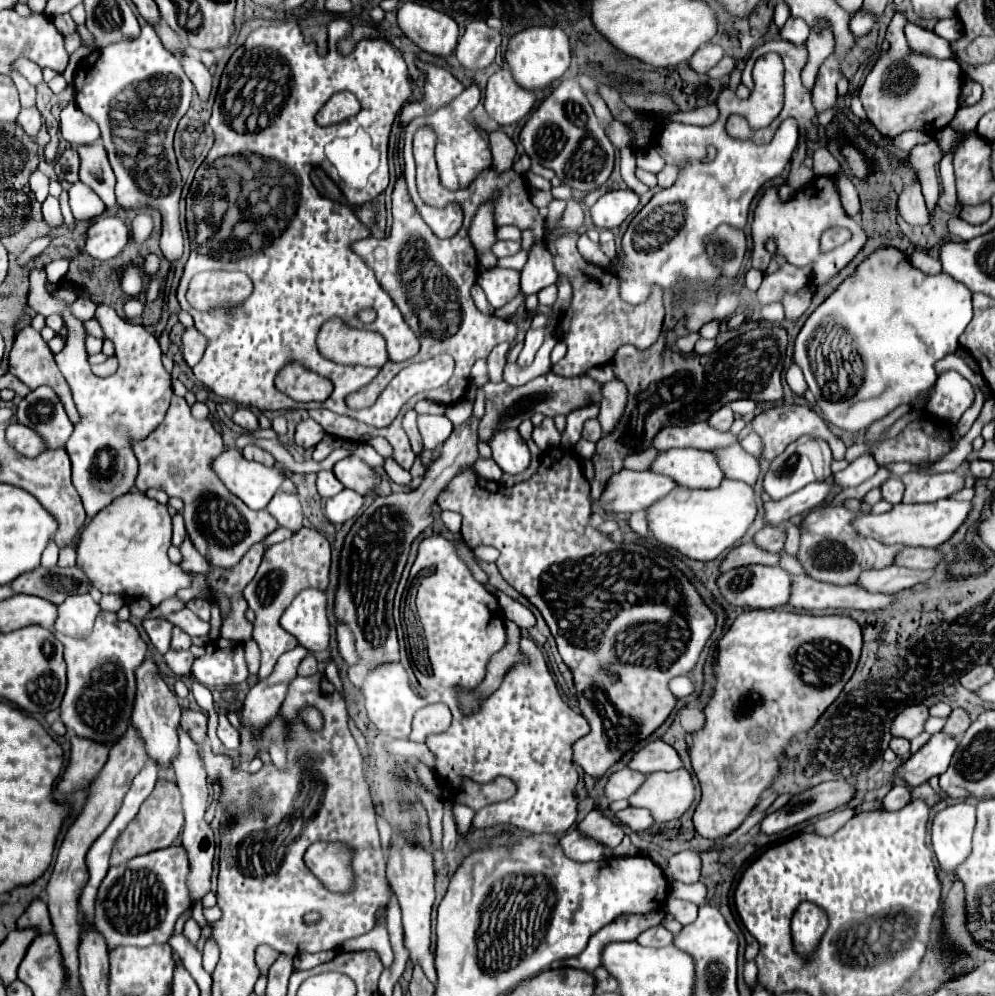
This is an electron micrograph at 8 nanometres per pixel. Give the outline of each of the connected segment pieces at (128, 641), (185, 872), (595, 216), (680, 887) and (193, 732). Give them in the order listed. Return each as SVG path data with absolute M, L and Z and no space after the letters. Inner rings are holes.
M101 611L93 633L85 639L71 639L61 633L55 637L65 645L67 691L61 703L61 721L77 735L97 743L117 743L127 733L137 693L135 671L145 661L147 647L129 621L117 621L115 613Z
M171 845L131 859L125 867L111 867L103 879L95 903L95 927L103 933L109 949L117 945L147 947L165 943L177 917L189 909L189 861L185 847Z
M615 189L603 195L593 207L591 207L591 219L595 227L601 229L615 229L619 227L633 211L637 211L641 205L641 197L633 193L631 189Z
M673 881L669 895L671 897L679 897L679 899L687 899L687 901L693 901L693 903L701 905L707 899L707 887L701 881L691 883L691 885L685 885L681 881Z
M183 709L181 729L185 729L185 733L189 733L189 737L193 737L193 741L199 745L207 741L207 717L201 711Z

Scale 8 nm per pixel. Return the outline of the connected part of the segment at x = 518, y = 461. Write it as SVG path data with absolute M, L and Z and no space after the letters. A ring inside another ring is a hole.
M505 429L495 433L493 439L489 441L489 447L493 449L493 459L503 469L503 473L519 475L531 463L529 447L521 439L517 429Z

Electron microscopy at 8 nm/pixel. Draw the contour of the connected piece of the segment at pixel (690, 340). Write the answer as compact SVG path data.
M689 333L689 335L681 337L681 339L677 339L677 347L679 347L679 351L685 353L685 355L691 355L693 349L695 349L695 343L699 341L699 337L701 337L699 333Z

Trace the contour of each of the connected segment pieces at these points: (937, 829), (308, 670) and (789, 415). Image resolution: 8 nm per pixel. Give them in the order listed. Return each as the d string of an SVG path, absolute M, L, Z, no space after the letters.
M957 803L951 807L945 807L939 811L931 823L931 839L933 839L933 849L939 861L939 867L943 873L955 875L957 865L961 865L969 853L971 853L971 835L975 829L975 809L973 805L967 803Z
M311 653L301 661L297 673L299 675L313 675L313 673L317 673L317 661L315 661L315 657Z
M775 405L775 407L767 407L767 409L763 409L761 413L757 413L751 423L753 423L753 431L755 431L755 433L763 439L763 443L765 443L762 456L765 460L772 461L776 457L779 457L779 455L787 449L787 445L793 443L795 439L799 439L801 435L813 435L813 437L825 439L825 441L829 443L831 451L833 451L833 459L845 459L847 447L843 445L843 441L837 439L837 437L829 431L827 423L825 423L813 409L809 409L807 405Z

